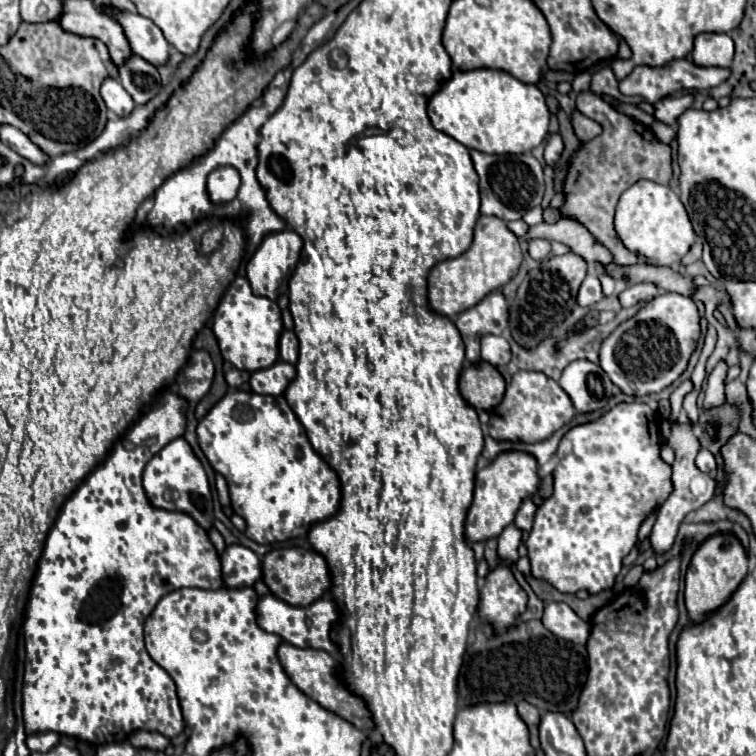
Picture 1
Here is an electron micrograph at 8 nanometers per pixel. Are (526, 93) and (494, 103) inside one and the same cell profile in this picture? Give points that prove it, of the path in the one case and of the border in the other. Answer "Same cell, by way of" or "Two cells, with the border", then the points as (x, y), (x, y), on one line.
Same cell, by way of (510, 102)

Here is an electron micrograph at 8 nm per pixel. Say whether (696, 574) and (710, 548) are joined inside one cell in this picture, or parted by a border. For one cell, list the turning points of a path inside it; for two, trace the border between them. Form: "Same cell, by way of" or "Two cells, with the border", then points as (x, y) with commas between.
Same cell, by way of (700, 576), (699, 561)

